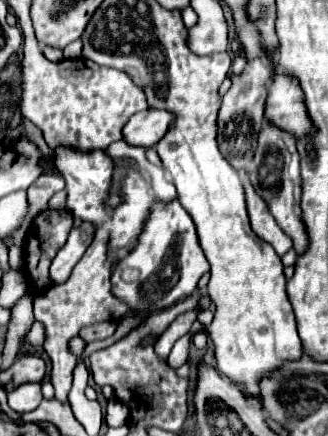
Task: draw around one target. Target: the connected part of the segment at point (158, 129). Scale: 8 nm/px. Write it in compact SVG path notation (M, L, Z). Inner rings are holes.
M145 110L145 112L137 112L129 118L129 122L125 124L123 130L123 140L131 146L153 146L157 144L165 132L169 130L173 122L173 114L171 112L163 112L163 110Z

